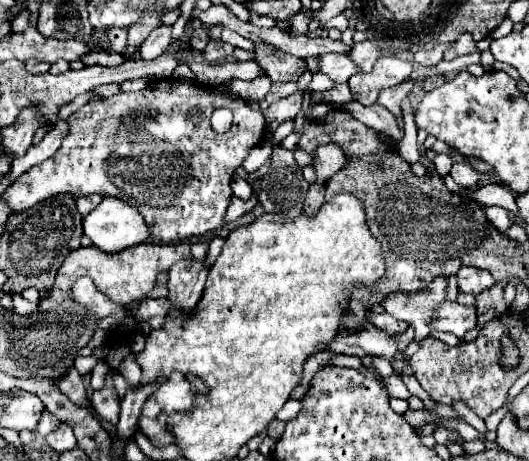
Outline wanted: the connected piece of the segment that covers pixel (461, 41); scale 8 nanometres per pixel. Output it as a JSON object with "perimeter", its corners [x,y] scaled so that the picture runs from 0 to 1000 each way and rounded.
{"perimeter":[[[873,72],[858,89],[858,98],[839,115],[839,132],[854,132],[866,119],[885,119],[885,115],[896,115],[896,111],[900,111],[900,89],[892,85],[888,72]]]}

